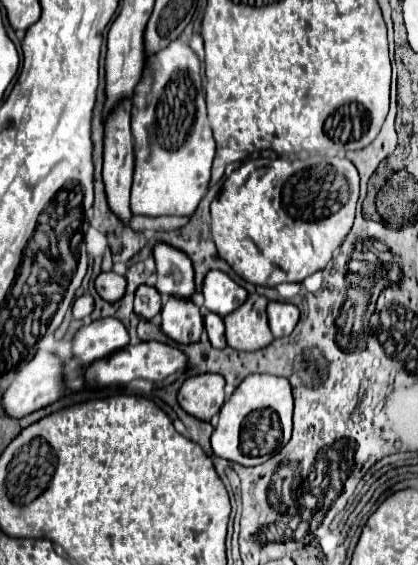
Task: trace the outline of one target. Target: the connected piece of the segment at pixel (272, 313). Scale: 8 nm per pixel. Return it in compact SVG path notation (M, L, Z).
M269 302L267 304L267 318L269 318L269 328L275 338L289 336L299 320L299 310L291 302Z

